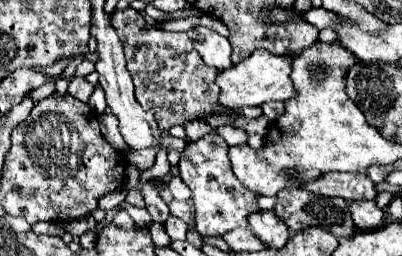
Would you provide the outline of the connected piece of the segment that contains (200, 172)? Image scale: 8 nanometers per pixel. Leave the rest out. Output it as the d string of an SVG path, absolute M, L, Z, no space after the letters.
M208 134L190 142L180 156L180 162L194 162L194 204L196 229L201 236L223 236L232 228L248 226L248 216L258 210L256 194L246 190L230 172L226 156L228 144L218 134Z

